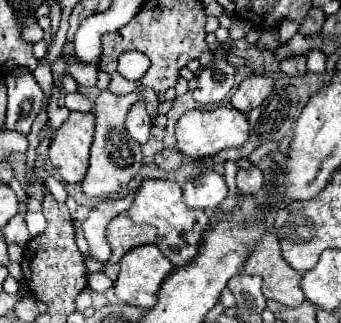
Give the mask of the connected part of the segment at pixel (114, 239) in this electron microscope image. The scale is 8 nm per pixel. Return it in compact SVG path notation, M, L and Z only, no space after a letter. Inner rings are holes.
M127 212L119 214L113 222L107 226L107 242L111 244L111 258L103 264L103 272L115 280L120 268L121 256L141 244L153 244L157 240L157 230L149 224L135 224ZM123 252L123 254L119 254Z

